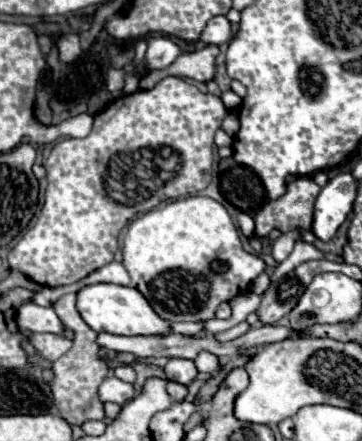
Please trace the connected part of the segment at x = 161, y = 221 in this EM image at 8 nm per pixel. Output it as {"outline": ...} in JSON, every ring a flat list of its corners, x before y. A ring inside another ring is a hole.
{"outline":[[190,196,190,198,174,200,174,202,168,202,168,204,160,206,160,208,154,208,154,210,150,210,150,212,138,212,136,216,132,216,126,223,128,229,121,234,122,263,124,264,124,268,128,270,130,278,132,278,132,286,144,294,144,298,150,302,150,306,154,308,154,312,156,312,162,320,168,320,168,322,204,322,204,320,210,320,210,318,214,318,216,308,218,308,222,302,230,302,232,298,236,298,236,296,240,296,240,294,248,294,252,280,254,280,258,274,262,274,262,272,266,270,266,262,264,262,258,254,250,254,250,252,246,252,246,250,242,248,238,230,236,230,234,222,232,222,228,210,226,210,220,202,216,202,216,200,208,198,208,196]]}

